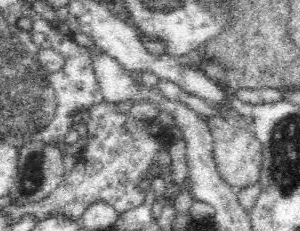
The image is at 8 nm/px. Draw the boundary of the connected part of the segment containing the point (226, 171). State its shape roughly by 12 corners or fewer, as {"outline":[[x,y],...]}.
{"outline":[[218,116],[219,178],[237,191],[258,183],[263,146],[252,129]]}

